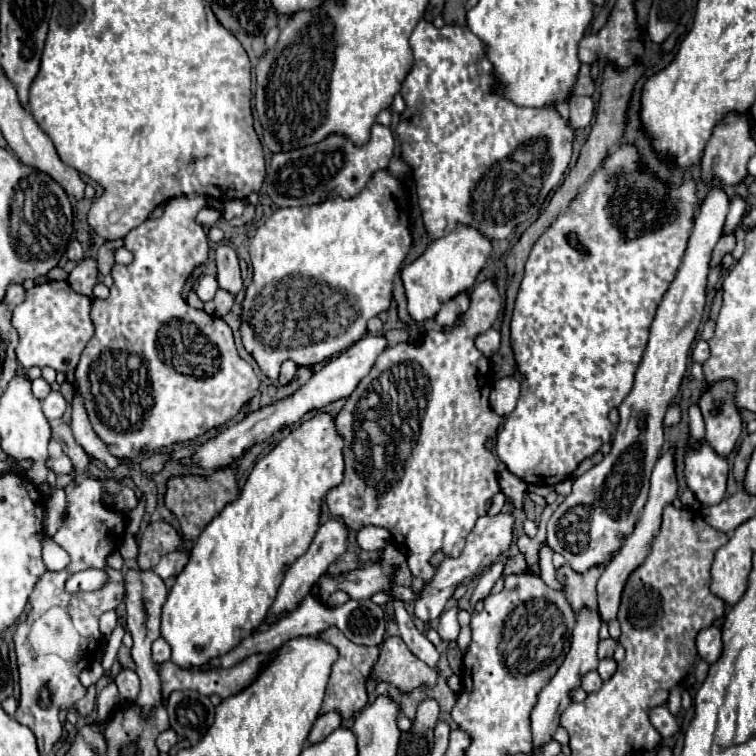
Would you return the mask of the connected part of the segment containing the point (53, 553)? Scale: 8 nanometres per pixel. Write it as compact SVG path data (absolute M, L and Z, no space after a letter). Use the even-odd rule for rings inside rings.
M45 537L45 541L43 541L43 561L45 561L45 567L49 571L63 571L69 565L69 555L51 537Z

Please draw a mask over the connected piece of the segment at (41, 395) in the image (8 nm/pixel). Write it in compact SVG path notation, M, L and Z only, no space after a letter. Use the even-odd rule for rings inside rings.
M39 377L39 379L35 379L35 381L31 383L31 391L33 391L33 395L35 395L39 401L43 401L43 399L49 395L51 387L49 387L49 383L45 383L45 381Z

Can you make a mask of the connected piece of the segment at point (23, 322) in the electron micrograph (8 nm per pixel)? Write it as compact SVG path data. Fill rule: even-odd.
M49 281L27 291L27 299L13 311L13 327L19 335L15 349L21 367L53 367L71 373L93 335L91 299L69 287L67 281Z

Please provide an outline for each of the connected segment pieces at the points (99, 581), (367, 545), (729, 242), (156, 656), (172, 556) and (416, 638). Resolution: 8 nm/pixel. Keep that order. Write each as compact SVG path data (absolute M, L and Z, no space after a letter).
M88 569L75 573L65 584L65 589L71 593L77 591L95 591L105 583L105 573L99 569Z
M373 525L361 527L357 531L357 543L365 551L379 551L385 545L389 545L389 531L381 529L381 527L373 527Z
M727 235L727 237L721 237L721 239L719 239L719 243L717 243L717 245L715 245L715 249L713 249L711 267L715 267L717 263L721 263L723 255L725 255L725 253L729 253L729 251L733 251L733 247L735 247L735 235Z
M159 637L159 639L153 643L151 657L153 657L153 661L155 661L155 663L163 663L163 661L167 661L167 659L171 657L171 649L169 649L169 645L167 645L167 641L165 641L165 639L161 639L161 637Z
M179 547L177 551L163 555L161 561L157 563L157 567L155 567L153 571L155 571L161 579L175 577L175 575L179 575L179 573L183 571L183 567L187 565L187 561L189 561L189 553L187 553L187 549Z
M393 601L393 605L395 605L395 621L399 625L399 633L401 633L403 641L407 643L407 647L411 649L411 653L415 657L425 661L431 669L435 669L437 663L439 663L439 651L435 649L435 645L423 633L417 631L411 615L405 611L405 603Z

